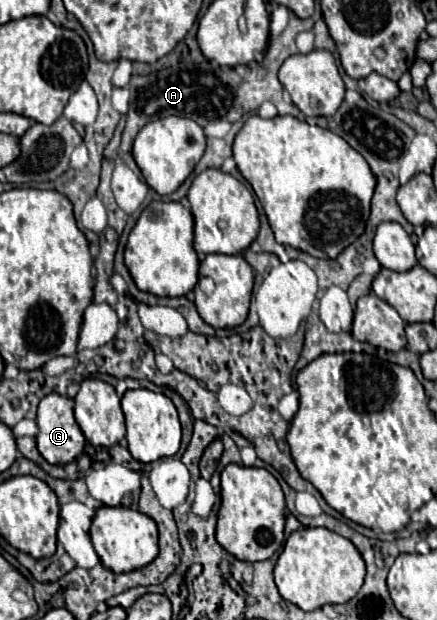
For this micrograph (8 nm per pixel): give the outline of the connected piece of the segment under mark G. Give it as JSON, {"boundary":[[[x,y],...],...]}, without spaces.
{"boundary":[[[48,394],[46,398],[42,398],[40,406],[38,406],[38,436],[36,436],[36,444],[40,454],[44,456],[46,462],[50,464],[68,464],[72,462],[78,454],[82,454],[84,450],[84,434],[80,430],[80,426],[74,420],[74,400],[68,396],[60,396],[60,394]]]}

